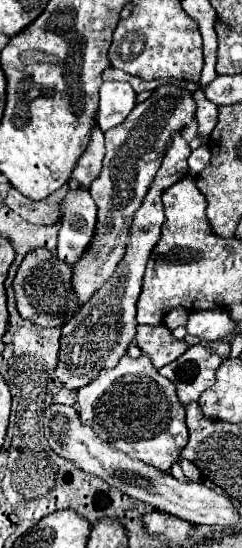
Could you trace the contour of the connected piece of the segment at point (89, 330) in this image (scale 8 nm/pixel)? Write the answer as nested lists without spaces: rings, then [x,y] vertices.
[[[181,134],[173,136],[173,144],[169,146],[163,164],[159,172],[155,174],[155,180],[141,204],[141,208],[133,216],[131,234],[127,242],[127,252],[121,264],[117,266],[117,272],[101,286],[101,290],[81,306],[77,316],[63,324],[61,328],[61,348],[59,348],[59,362],[55,368],[55,376],[61,386],[69,390],[79,390],[81,386],[89,384],[93,378],[99,376],[105,368],[115,368],[117,362],[127,354],[129,344],[135,336],[135,304],[141,292],[141,278],[145,272],[145,264],[149,260],[149,254],[153,246],[159,240],[161,226],[165,222],[161,194],[165,188],[173,186],[177,180],[187,176],[187,158],[191,154],[189,144],[181,138]]]

